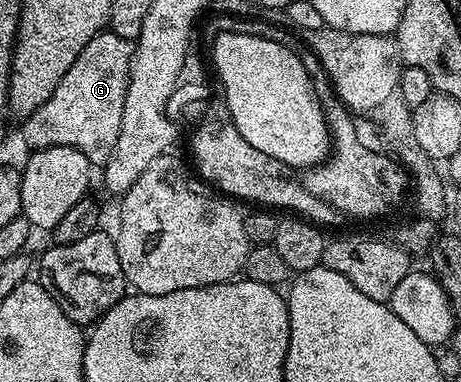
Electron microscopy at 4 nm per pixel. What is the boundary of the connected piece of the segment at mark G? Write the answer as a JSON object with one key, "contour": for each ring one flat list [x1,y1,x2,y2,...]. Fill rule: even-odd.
{"contour":[[108,29,95,36,79,53,75,65,67,69,55,93,20,124,21,139,29,146,28,150,70,147,79,149,90,164,104,165,115,149,115,141,119,141,134,46,134,40,119,37]]}

